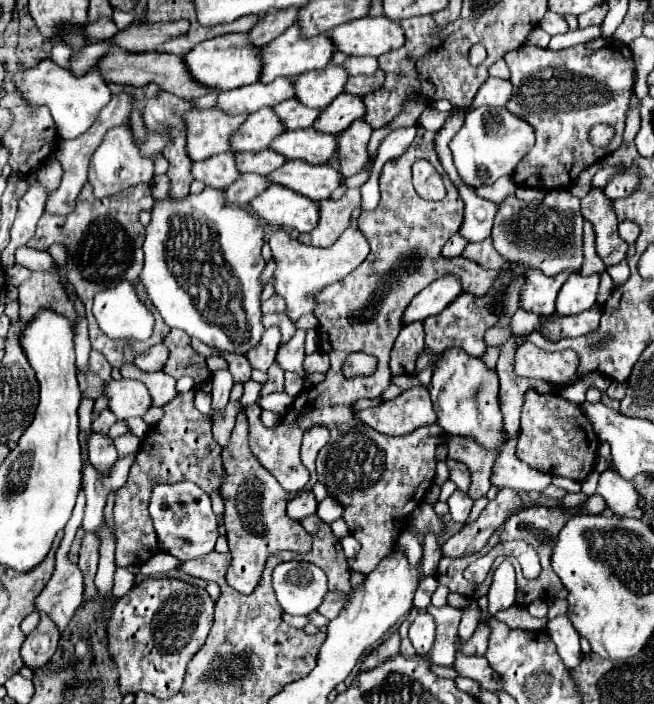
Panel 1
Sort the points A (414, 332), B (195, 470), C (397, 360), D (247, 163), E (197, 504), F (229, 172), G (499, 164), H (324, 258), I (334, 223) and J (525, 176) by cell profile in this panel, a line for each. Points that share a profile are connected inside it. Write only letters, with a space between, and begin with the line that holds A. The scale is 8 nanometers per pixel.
A C
B
D
E
F
G
H
I
J

